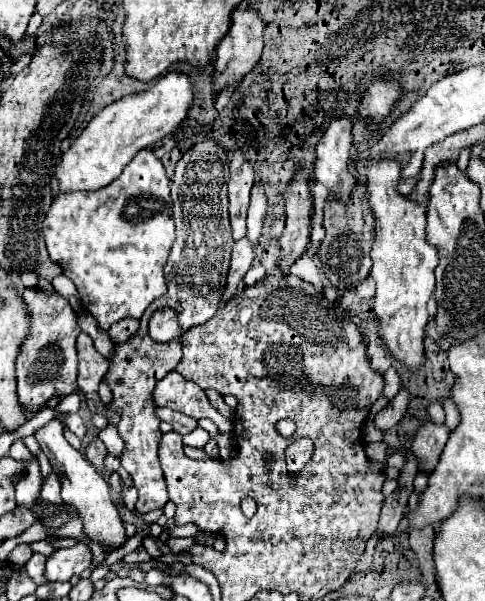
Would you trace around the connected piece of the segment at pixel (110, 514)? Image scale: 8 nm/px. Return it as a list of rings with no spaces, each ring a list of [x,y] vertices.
[[[48,422],[42,430],[36,432],[36,440],[42,446],[42,452],[48,456],[50,464],[60,470],[60,482],[62,482],[62,500],[64,504],[76,506],[80,512],[80,518],[84,522],[84,532],[90,540],[98,544],[106,544],[110,548],[122,548],[128,542],[124,524],[118,516],[118,510],[110,498],[110,486],[108,482],[98,474],[98,470],[78,452],[74,450],[68,440],[64,438],[64,426],[62,422]]]

